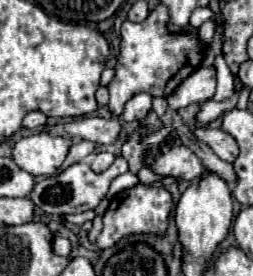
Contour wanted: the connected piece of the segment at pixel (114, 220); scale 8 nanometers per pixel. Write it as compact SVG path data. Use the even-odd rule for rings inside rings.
M137 184L129 190L123 190L121 194L117 194L107 212L103 214L103 230L97 236L95 244L97 248L105 250L109 246L113 246L119 238L131 234L131 232L151 232L151 234L163 234L167 228L167 218L169 212L173 208L173 200L171 194L163 188L163 186L145 186L145 184Z

